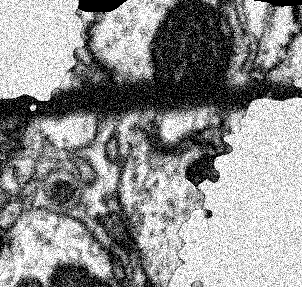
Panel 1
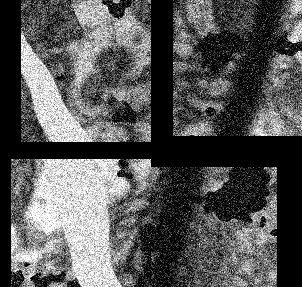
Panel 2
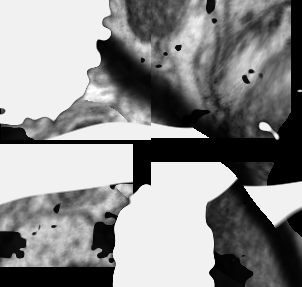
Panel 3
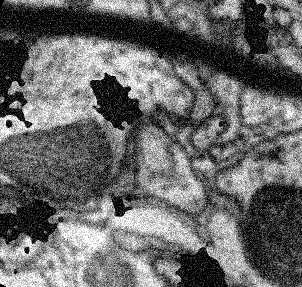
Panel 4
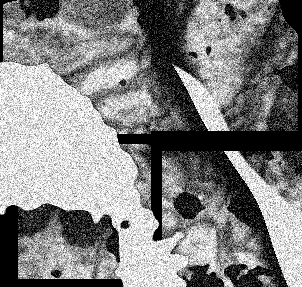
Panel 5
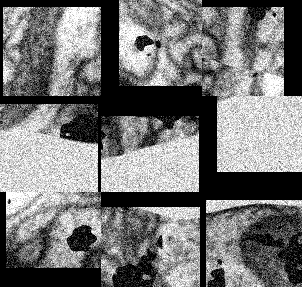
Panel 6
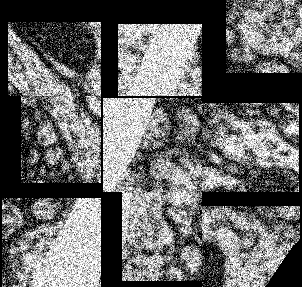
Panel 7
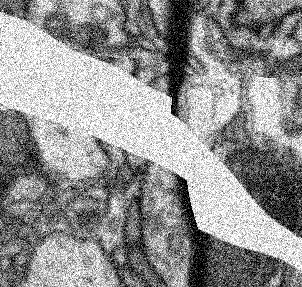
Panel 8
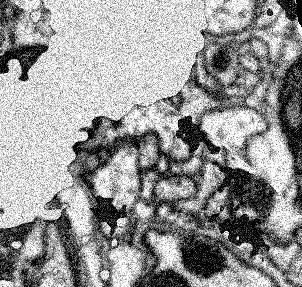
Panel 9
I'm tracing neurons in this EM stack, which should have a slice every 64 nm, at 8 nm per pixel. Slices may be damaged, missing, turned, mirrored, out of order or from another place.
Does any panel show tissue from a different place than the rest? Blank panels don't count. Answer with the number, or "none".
7

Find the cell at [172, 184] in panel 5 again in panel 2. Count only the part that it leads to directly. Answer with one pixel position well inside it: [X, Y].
[210, 86]

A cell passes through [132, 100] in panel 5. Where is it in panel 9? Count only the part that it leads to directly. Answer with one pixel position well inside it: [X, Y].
[114, 186]

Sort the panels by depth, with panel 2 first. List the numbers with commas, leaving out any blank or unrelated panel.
2, 8, 3, 1, 4, 9, 6, 5

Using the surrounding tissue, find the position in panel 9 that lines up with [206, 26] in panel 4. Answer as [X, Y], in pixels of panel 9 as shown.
[279, 69]

